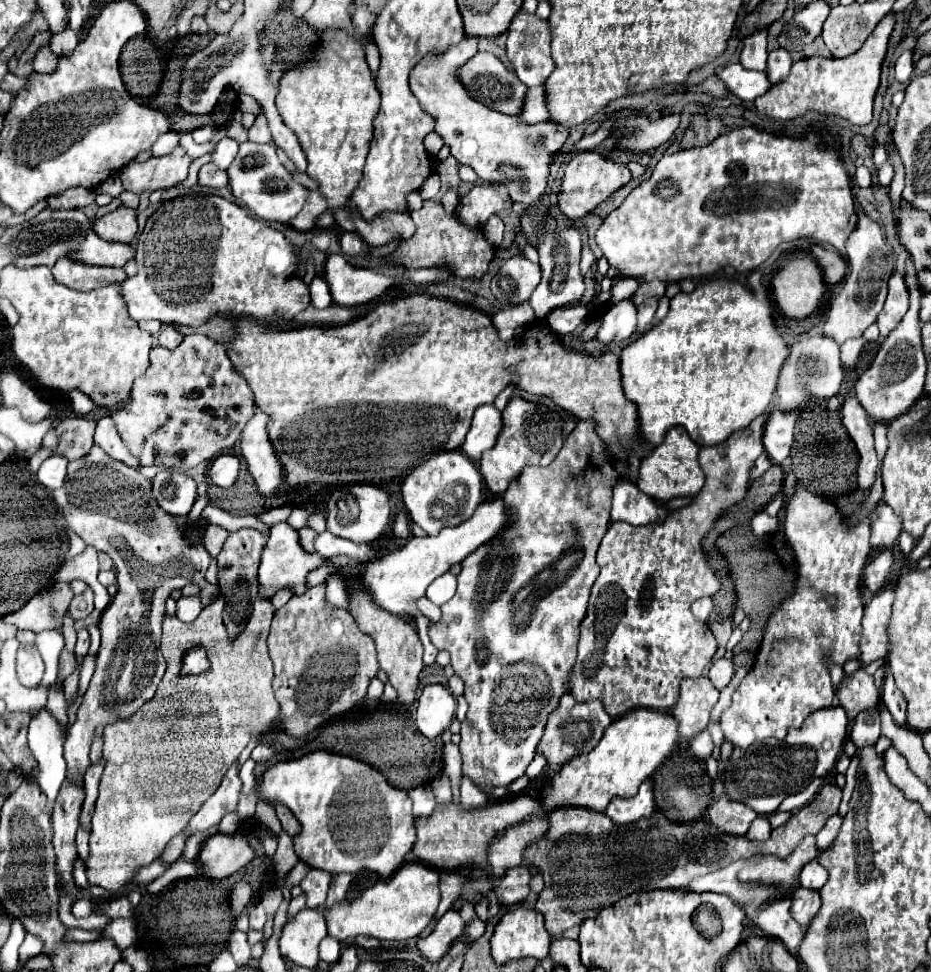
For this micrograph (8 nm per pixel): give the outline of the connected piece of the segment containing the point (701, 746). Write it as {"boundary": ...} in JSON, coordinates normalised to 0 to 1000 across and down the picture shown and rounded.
{"boundary":[[[756,752],[754,756],[750,756],[748,760],[743,760],[741,764],[741,773],[743,777],[748,777],[750,781],[758,783],[763,777],[765,777],[765,771],[767,771],[767,764],[765,764],[765,758],[760,752]]]}

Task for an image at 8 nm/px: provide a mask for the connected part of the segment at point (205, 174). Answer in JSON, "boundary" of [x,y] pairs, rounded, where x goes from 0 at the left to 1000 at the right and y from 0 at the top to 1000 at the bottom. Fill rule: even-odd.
{"boundary":[[[228,168],[217,170],[215,176],[213,176],[213,190],[215,190],[215,192],[226,192],[226,194],[238,194],[238,192],[245,190],[243,176],[234,174],[234,172],[228,170]]]}

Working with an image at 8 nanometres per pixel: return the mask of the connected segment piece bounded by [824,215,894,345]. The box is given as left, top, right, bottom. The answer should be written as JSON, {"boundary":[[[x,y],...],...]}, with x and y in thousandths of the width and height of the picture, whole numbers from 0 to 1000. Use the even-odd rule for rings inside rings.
{"boundary":[[[924,221],[919,236],[909,250],[909,260],[911,260],[909,262],[911,283],[907,287],[902,301],[894,308],[889,318],[889,328],[885,332],[885,343],[887,343],[885,347],[894,347],[900,355],[904,355],[909,349],[926,347],[926,343],[941,330],[952,308],[954,285],[960,279],[958,256],[950,248],[945,231],[937,227],[932,221]]]}

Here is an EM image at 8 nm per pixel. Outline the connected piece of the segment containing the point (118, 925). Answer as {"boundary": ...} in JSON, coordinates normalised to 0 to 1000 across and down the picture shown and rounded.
{"boundary":[[[120,945],[110,958],[112,966],[120,966],[133,978],[146,970],[146,952],[144,945]]]}

